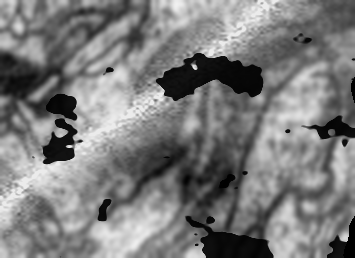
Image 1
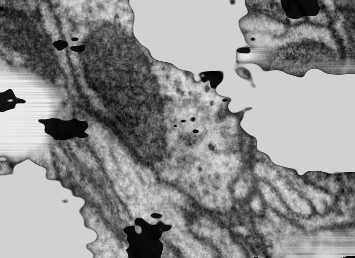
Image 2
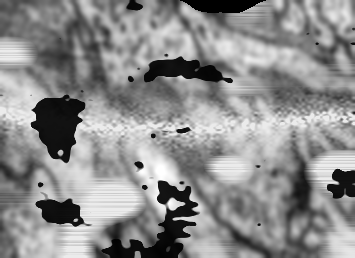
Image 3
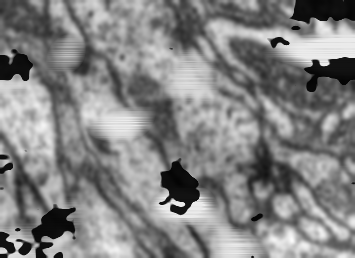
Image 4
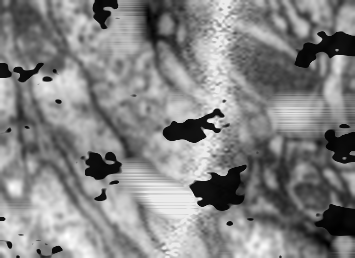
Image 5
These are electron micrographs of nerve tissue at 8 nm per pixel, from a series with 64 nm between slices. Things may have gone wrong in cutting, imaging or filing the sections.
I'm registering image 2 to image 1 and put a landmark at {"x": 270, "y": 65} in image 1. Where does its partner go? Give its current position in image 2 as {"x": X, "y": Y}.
{"x": 20, "y": 54}

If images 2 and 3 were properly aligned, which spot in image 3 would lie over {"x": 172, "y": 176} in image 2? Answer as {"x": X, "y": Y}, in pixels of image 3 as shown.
{"x": 229, "y": 218}

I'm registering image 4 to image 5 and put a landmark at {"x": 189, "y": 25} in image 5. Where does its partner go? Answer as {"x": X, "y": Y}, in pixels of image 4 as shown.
{"x": 209, "y": 19}

